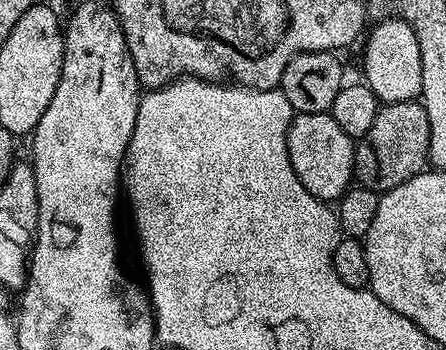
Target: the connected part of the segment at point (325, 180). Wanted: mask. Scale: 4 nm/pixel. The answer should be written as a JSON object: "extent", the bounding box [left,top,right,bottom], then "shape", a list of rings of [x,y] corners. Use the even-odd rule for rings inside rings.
{"extent":[287,112,355,202],"shape":[[[299,112],[294,115],[287,133],[287,150],[291,166],[315,198],[336,202],[354,183],[355,142],[343,134],[339,122],[329,112]]]}

